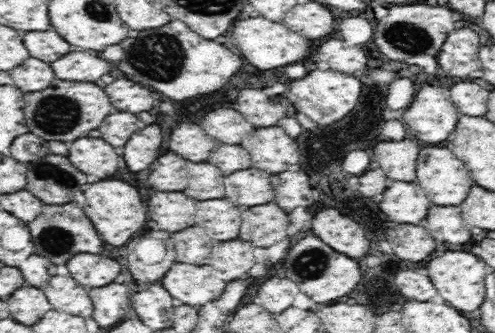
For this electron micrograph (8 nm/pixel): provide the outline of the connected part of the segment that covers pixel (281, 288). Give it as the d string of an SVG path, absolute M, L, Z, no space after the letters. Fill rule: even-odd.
M280 274L267 278L259 287L252 302L273 314L278 314L293 305L293 299L299 291L297 283Z

